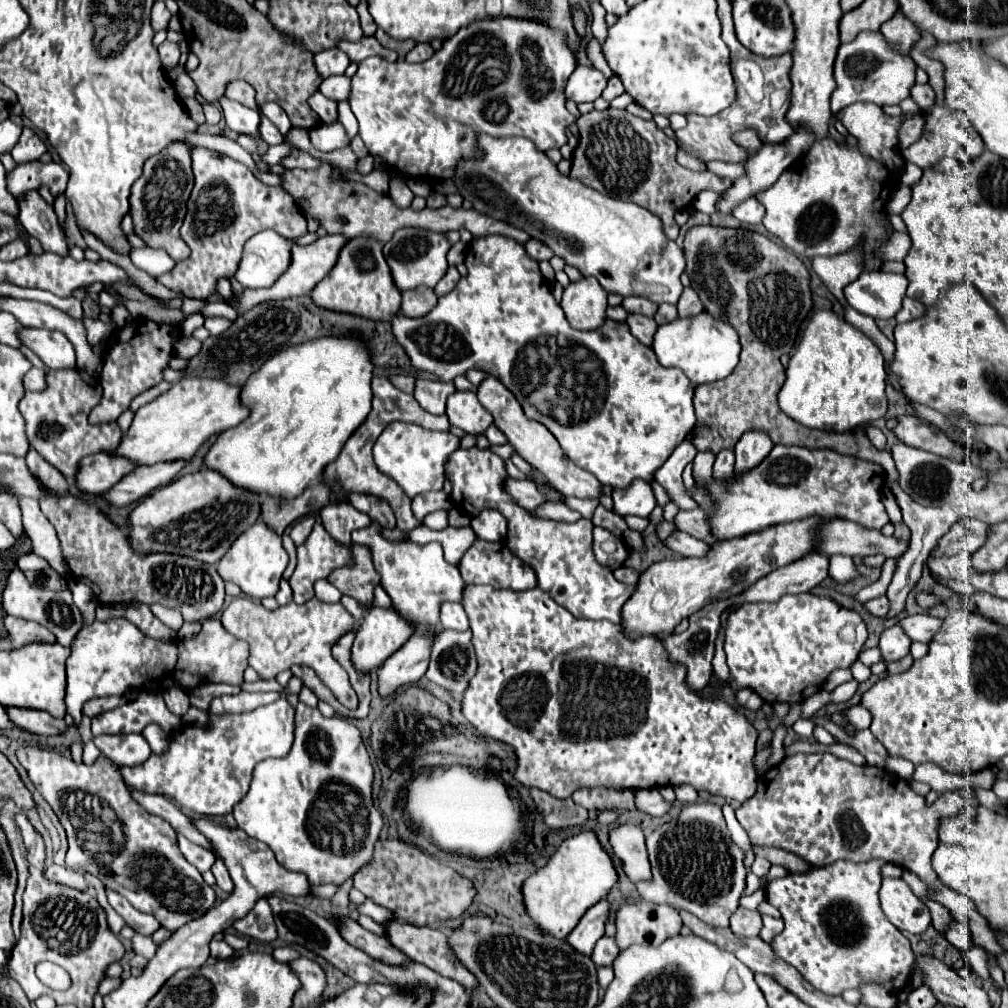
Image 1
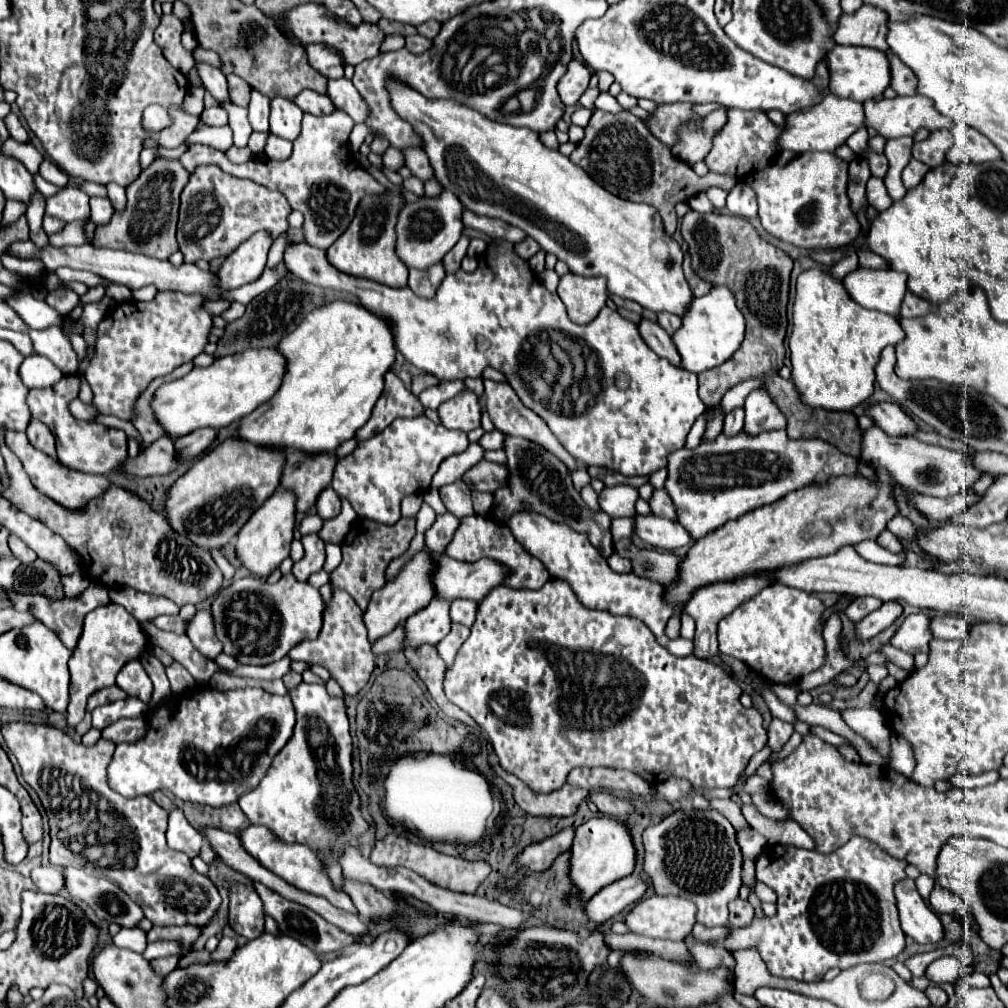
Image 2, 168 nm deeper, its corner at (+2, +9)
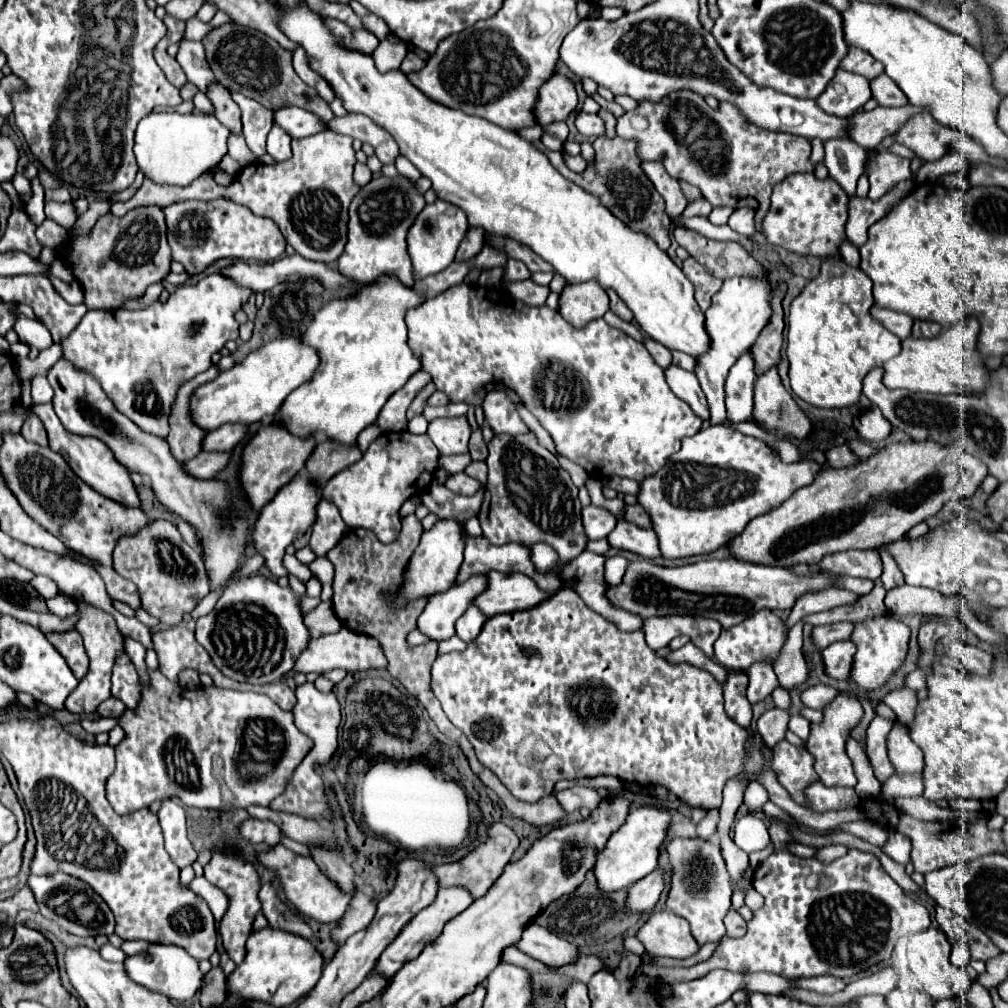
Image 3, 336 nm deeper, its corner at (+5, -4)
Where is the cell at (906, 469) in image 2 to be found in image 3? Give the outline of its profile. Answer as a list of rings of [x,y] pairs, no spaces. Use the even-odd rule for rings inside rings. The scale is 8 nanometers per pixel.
[[[843,444],[843,446],[837,446],[837,448],[831,448],[825,452],[827,456],[827,468],[845,468],[849,464],[855,464],[857,456]]]

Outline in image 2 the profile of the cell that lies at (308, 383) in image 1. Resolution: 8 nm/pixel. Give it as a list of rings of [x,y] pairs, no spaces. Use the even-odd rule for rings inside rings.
[[[332,301],[324,307],[312,311],[304,323],[300,323],[290,335],[286,335],[276,347],[280,355],[286,359],[286,371],[282,377],[282,385],[276,395],[254,409],[250,415],[238,421],[236,435],[258,447],[280,449],[280,451],[304,451],[308,457],[320,453],[332,453],[340,443],[354,437],[356,429],[360,429],[372,413],[374,403],[378,401],[384,387],[384,373],[394,363],[396,345],[394,335],[384,319],[368,311],[366,307],[348,303],[348,301]]]

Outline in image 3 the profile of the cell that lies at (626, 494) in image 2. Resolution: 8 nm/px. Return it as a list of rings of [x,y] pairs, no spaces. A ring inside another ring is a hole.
[[[593,504],[583,508],[583,528],[589,540],[607,538],[609,532],[615,528],[615,524],[617,524],[617,518],[609,510]]]

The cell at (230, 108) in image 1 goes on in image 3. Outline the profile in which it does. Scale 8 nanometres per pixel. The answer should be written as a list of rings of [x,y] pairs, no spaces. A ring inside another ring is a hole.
[[[181,40],[179,52],[177,52],[177,62],[181,64],[183,72],[187,74],[187,80],[193,82],[201,92],[205,92],[205,84],[215,82],[213,72],[209,72],[209,64],[205,60],[205,50],[203,50],[201,42]]]

